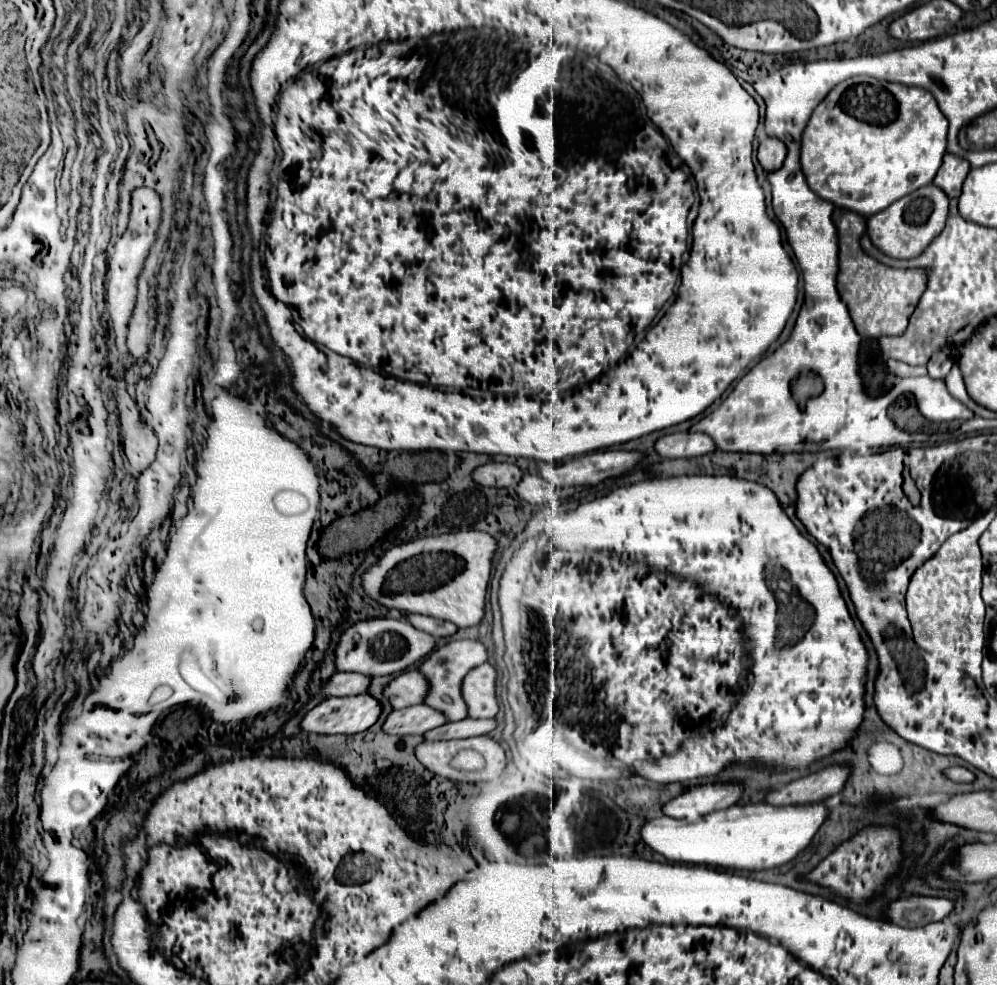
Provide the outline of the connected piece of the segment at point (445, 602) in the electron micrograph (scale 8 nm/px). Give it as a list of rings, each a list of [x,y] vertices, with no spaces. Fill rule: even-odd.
[[[470,529],[424,537],[388,549],[376,565],[360,575],[364,593],[388,609],[430,615],[450,621],[460,629],[478,625],[484,617],[486,587],[496,541],[484,531],[480,535],[476,533],[478,531]]]

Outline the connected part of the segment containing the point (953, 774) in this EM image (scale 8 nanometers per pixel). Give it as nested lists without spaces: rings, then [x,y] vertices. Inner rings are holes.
[[[966,767],[944,769],[944,777],[948,777],[950,781],[956,781],[956,783],[970,783],[970,781],[974,781],[974,775]]]

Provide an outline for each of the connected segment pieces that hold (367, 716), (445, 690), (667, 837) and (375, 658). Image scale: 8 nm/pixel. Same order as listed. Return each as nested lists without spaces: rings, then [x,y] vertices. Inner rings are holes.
[[[368,693],[352,697],[330,697],[306,713],[300,729],[308,733],[354,735],[372,727],[380,711],[380,703]]]
[[[460,639],[460,641],[448,641],[446,645],[434,649],[418,667],[418,671],[428,679],[428,695],[424,697],[424,703],[432,709],[444,713],[448,721],[460,721],[468,715],[468,709],[464,705],[464,699],[460,699],[460,681],[468,673],[468,669],[486,663],[488,653],[486,647],[480,641],[472,639]]]
[[[768,803],[732,805],[696,819],[672,819],[668,815],[646,819],[640,837],[648,847],[676,863],[758,871],[784,865],[796,857],[810,843],[826,815],[824,803],[796,807],[772,807]]]
[[[362,619],[352,627],[344,629],[340,641],[334,649],[336,671],[362,673],[368,677],[394,675],[410,665],[416,665],[434,649],[434,637],[416,627],[408,625],[404,619]]]

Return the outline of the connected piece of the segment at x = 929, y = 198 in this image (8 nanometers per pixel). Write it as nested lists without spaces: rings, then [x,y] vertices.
[[[936,185],[920,187],[910,195],[902,197],[900,201],[892,203],[888,209],[872,215],[866,223],[866,233],[870,241],[888,257],[894,259],[914,259],[918,257],[936,235],[944,229],[948,217],[948,197]]]

